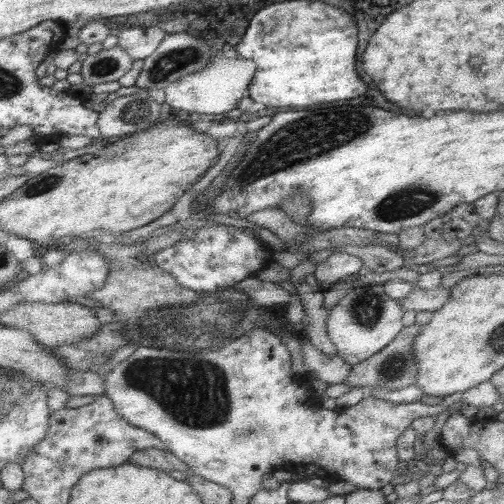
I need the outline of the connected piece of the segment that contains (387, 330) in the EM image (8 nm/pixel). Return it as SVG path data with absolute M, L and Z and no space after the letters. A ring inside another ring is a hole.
M362 278L358 281L350 282L348 285L350 286L351 291L345 293L345 295L339 299L338 303L329 309L329 314L327 320L325 321L325 332L327 332L327 338L329 338L330 342L336 348L336 354L339 355L348 365L352 366L357 364L358 362L364 361L366 358L369 358L372 354L375 354L377 351L381 350L383 346L387 346L395 336L404 328L403 323L401 323L401 317L403 316L404 310L399 306L397 300L393 300L389 298L387 294L384 293L384 288L379 283L373 283L372 281L367 280L367 278Z

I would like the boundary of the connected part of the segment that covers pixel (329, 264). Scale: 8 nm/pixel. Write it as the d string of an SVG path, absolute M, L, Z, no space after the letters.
M334 252L326 260L317 264L312 274L317 284L330 286L346 276L356 274L361 267L362 263L358 258L348 256L346 253Z

